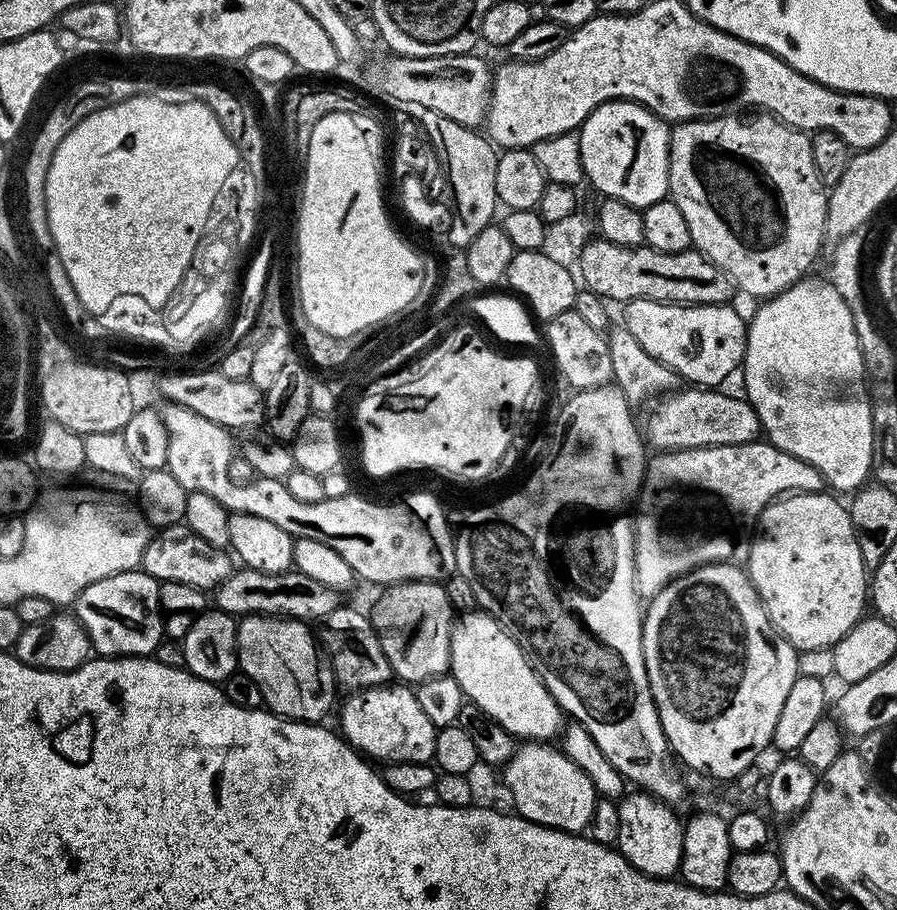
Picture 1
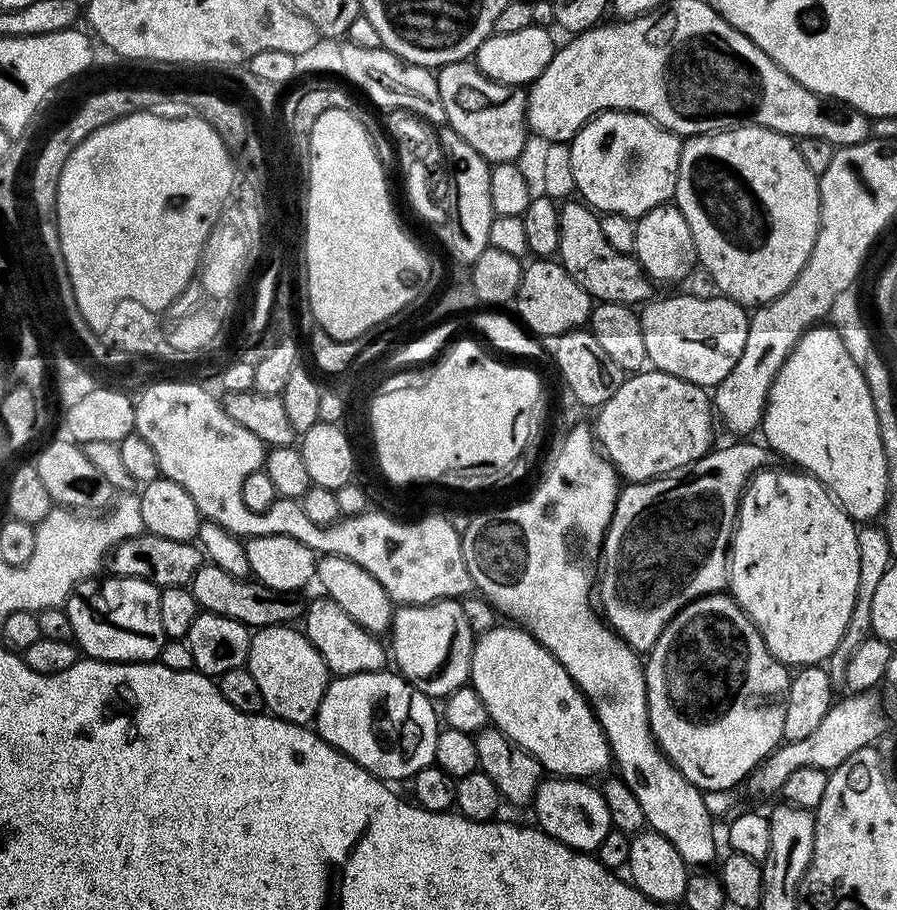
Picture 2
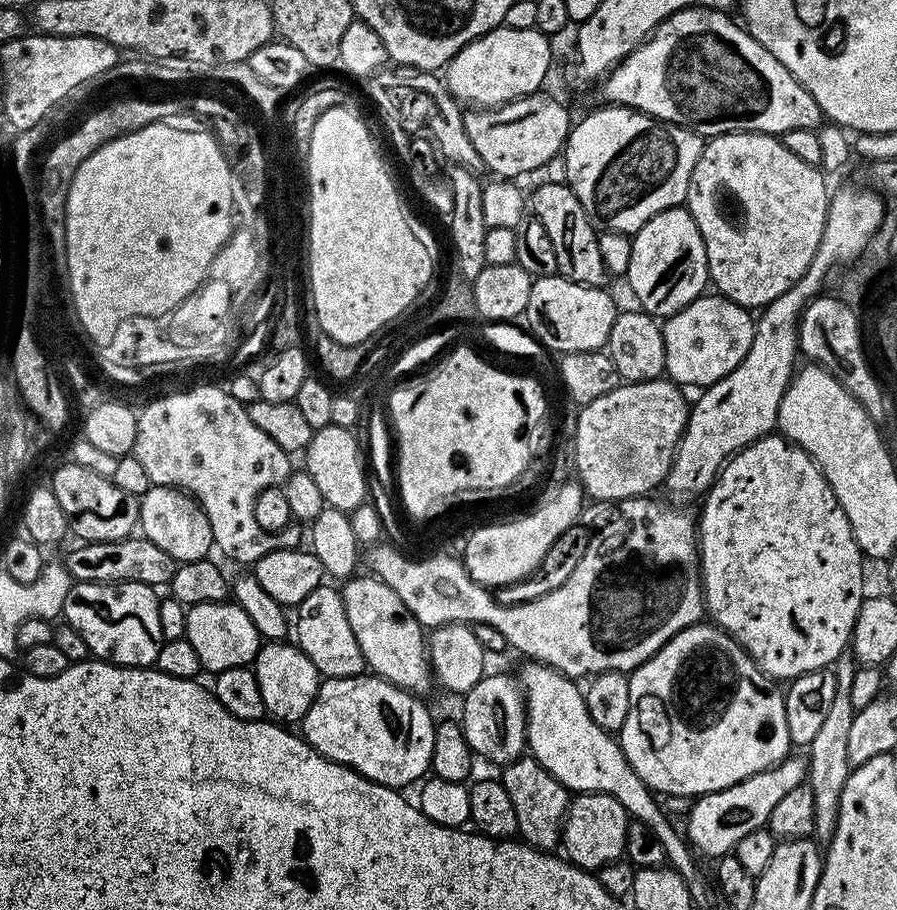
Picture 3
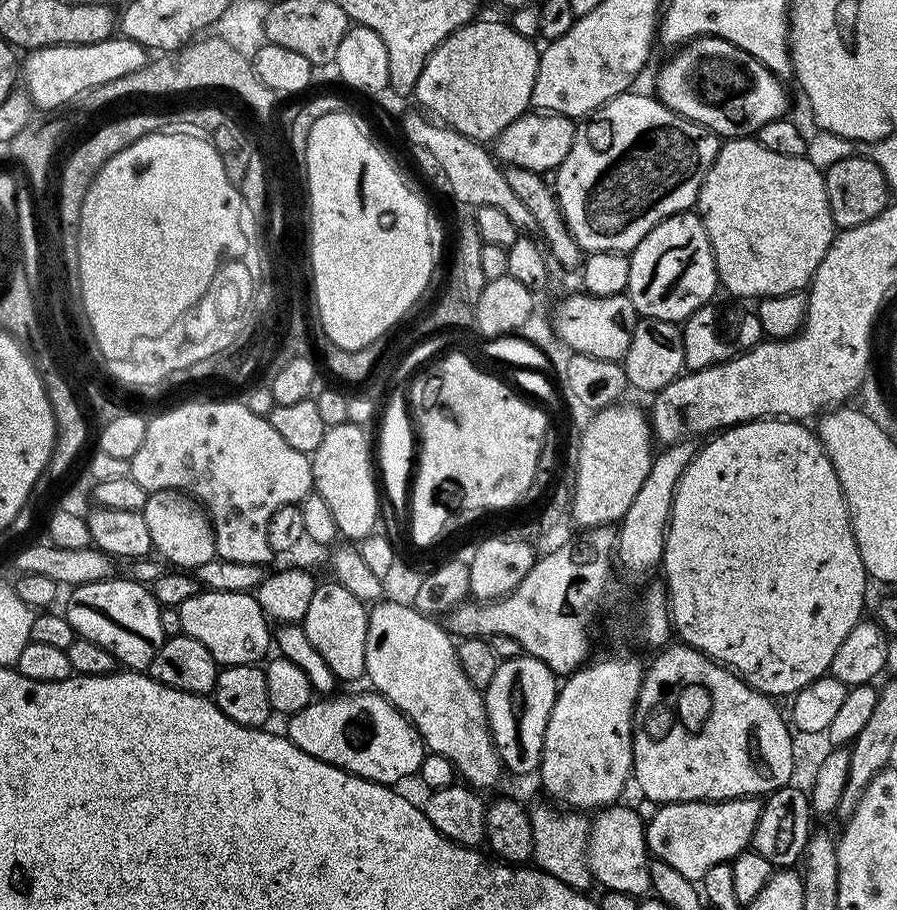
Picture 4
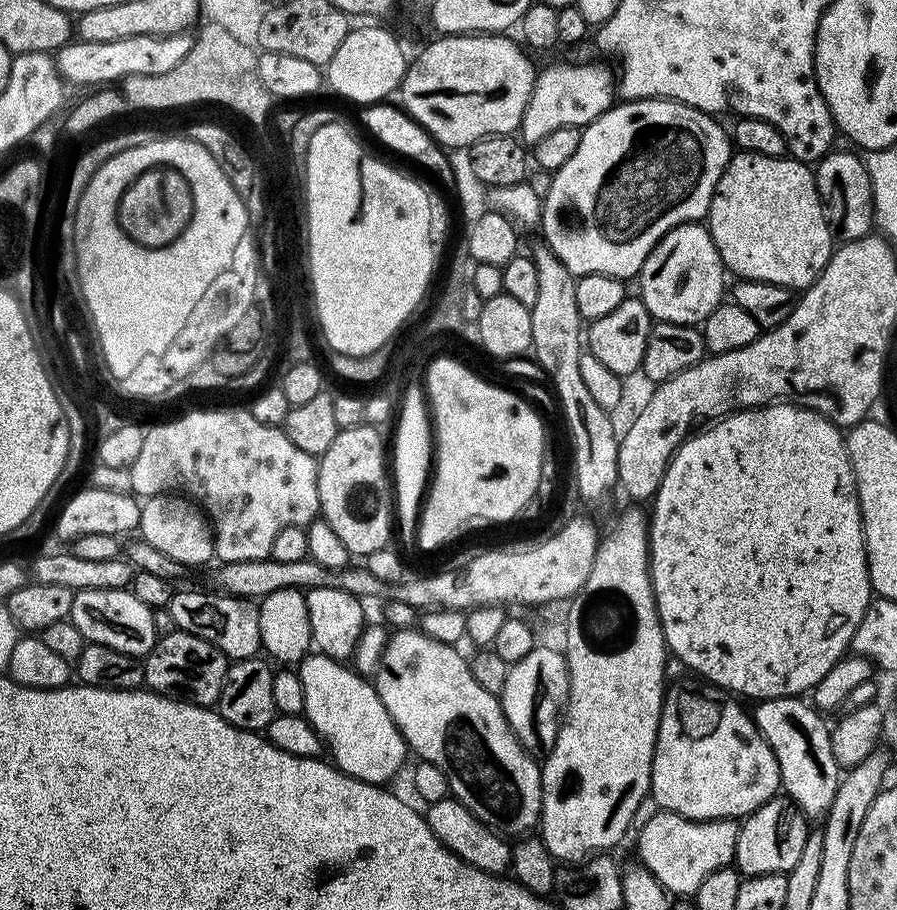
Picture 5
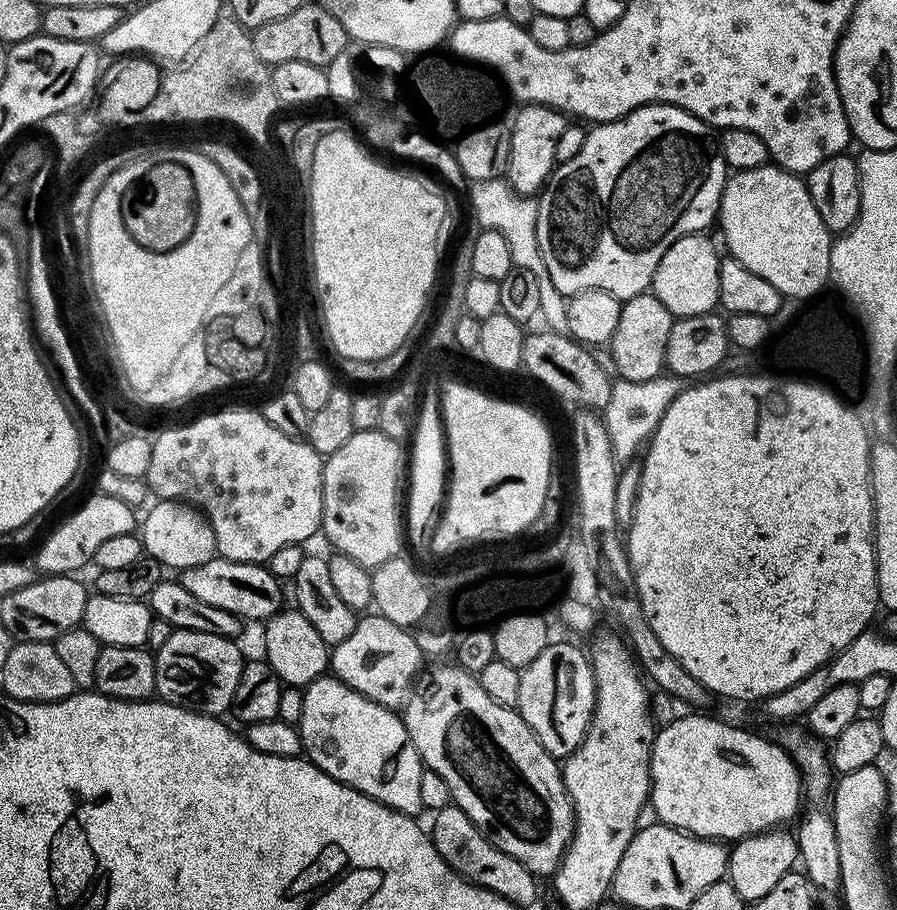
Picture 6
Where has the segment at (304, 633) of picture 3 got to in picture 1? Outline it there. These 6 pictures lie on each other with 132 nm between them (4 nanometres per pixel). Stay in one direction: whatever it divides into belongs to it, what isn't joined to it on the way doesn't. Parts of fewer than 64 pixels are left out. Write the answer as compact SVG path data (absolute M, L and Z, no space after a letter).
M342 606L323 621L322 628L322 648L330 661L332 679L337 689L344 691L345 688L345 693L351 694L362 692L365 688L387 685L393 679L390 662L386 654L382 654L382 642L378 642L378 634L365 613L363 616L356 608Z

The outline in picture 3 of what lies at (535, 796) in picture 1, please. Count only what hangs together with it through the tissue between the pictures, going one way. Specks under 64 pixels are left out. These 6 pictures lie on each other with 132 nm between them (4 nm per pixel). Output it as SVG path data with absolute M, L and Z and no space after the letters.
M582 792L571 797L562 829L563 855L577 868L599 870L624 856L630 817L627 810L605 792Z

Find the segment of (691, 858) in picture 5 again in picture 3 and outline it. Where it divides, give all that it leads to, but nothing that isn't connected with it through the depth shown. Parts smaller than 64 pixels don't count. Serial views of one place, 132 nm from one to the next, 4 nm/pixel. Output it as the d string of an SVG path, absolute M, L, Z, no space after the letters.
M792 754L772 768L762 770L758 774L750 774L750 778L726 790L695 797L691 801L692 809L688 812L688 843L701 857L719 858L729 855L738 846L738 842L746 838L746 834L765 827L770 814L774 814L774 806L778 806L778 802L782 802L782 798L786 798L786 794L790 794L794 786L805 783L805 780L805 761Z

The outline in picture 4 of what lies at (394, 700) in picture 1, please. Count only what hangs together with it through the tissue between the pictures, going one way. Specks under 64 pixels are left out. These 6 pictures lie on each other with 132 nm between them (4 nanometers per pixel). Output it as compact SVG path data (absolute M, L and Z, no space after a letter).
M375 690L368 692L356 692L353 696L340 696L332 694L327 698L313 699L301 712L293 712L287 717L288 729L286 735L306 754L318 758L327 764L338 766L347 772L353 772L355 776L361 776L367 780L373 780L379 784L389 786L399 785L399 780L407 776L415 777L420 770L420 764L426 755L424 740L418 734L418 730L398 709Z

